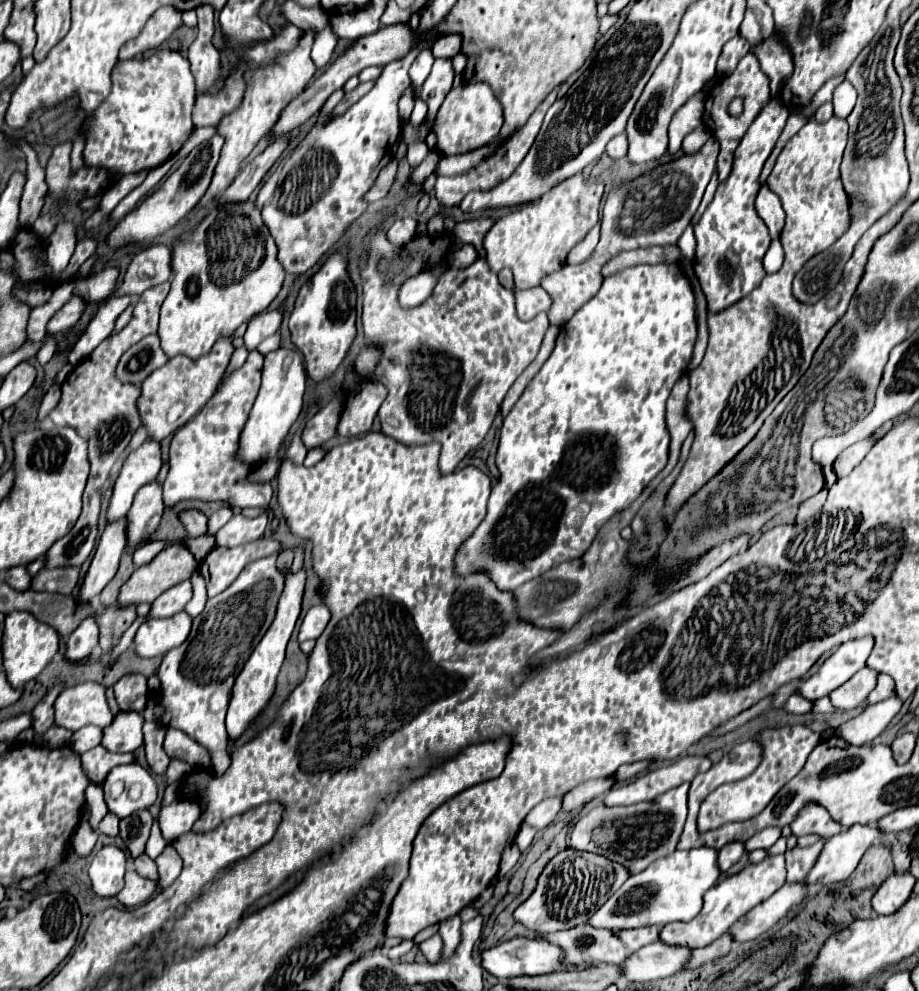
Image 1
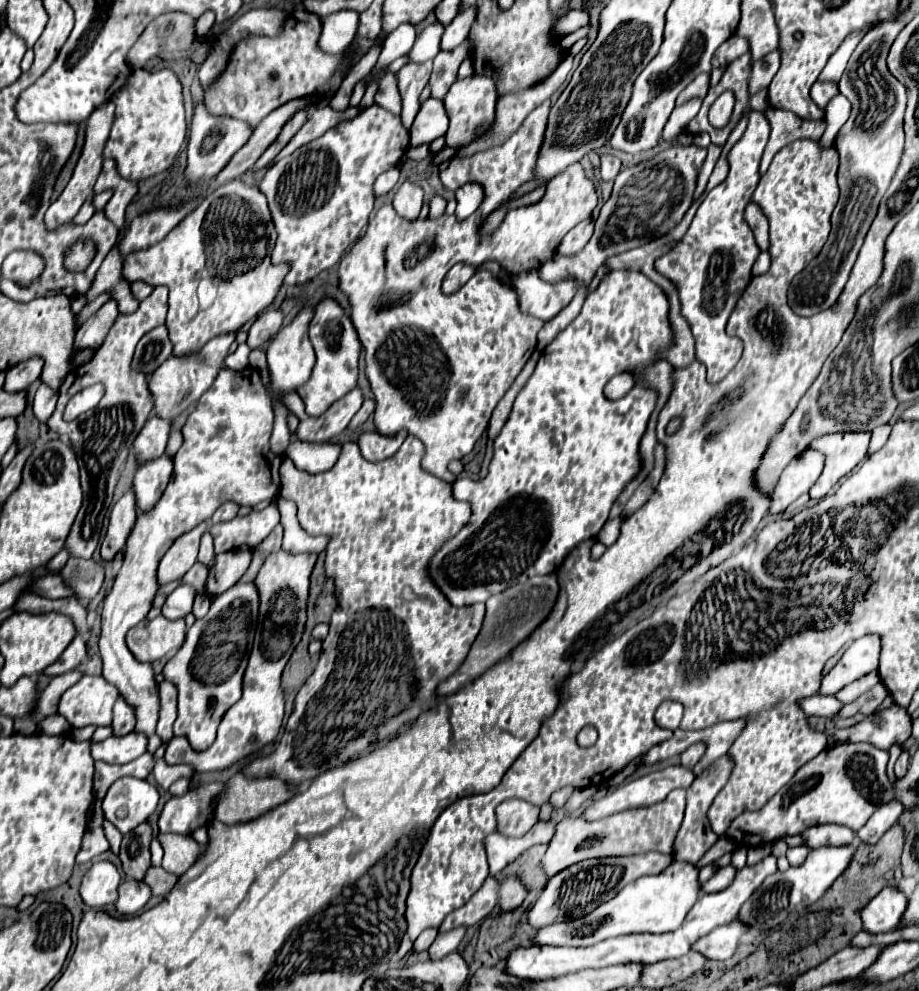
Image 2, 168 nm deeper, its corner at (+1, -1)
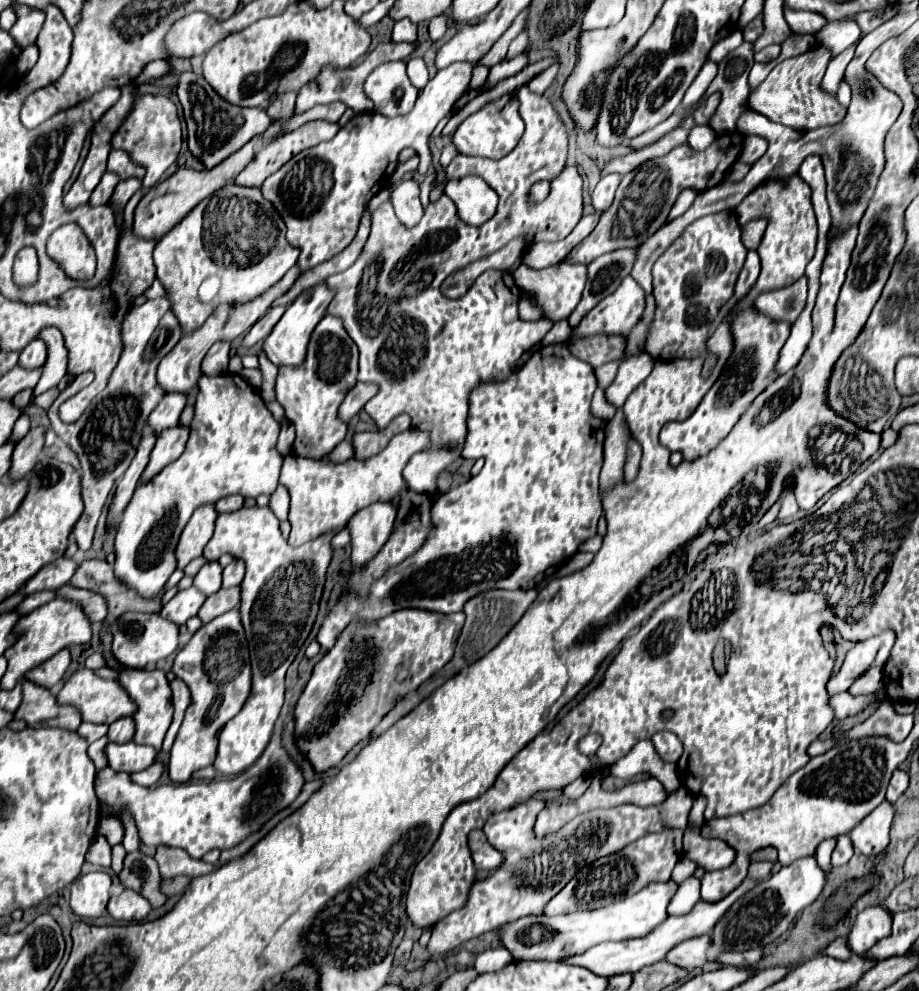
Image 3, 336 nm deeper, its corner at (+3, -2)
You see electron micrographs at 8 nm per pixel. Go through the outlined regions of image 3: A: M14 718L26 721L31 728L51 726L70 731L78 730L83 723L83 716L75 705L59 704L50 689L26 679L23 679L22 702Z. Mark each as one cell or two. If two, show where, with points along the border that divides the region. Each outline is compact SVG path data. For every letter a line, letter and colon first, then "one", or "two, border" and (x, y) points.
A: one

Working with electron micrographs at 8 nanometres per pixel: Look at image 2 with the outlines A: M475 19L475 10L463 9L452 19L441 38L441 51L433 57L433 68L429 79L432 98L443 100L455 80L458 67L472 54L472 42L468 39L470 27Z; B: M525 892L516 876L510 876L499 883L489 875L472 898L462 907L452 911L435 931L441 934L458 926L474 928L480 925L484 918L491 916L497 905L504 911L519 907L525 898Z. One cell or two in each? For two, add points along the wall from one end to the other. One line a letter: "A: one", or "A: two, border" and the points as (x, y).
A: two, border (467, 38), (451, 50), (441, 51)
B: one

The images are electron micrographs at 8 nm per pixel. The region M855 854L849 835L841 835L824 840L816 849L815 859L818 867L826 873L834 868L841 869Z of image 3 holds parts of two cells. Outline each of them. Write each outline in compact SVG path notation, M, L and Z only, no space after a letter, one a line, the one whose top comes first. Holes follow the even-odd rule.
M849 835L838 836L837 844L835 844L835 849L831 857L833 868L843 868L852 859L853 854L855 854L855 851Z
M832 837L824 840L818 845L818 849L816 849L816 863L818 863L818 867L823 869L826 873L829 873L829 871L833 871L834 869L831 863L831 857L833 850L835 849L835 844L837 844L837 837Z

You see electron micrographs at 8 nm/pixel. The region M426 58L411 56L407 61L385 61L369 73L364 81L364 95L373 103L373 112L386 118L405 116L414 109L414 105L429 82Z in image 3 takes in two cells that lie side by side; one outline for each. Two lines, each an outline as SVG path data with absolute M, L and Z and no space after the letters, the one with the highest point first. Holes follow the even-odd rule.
M411 56L407 59L406 63L407 76L410 79L410 82L412 82L413 86L415 86L417 90L422 91L429 82L426 58Z
M405 61L377 65L364 81L363 91L373 103L373 112L389 119L411 112L419 96L419 90L407 76Z

